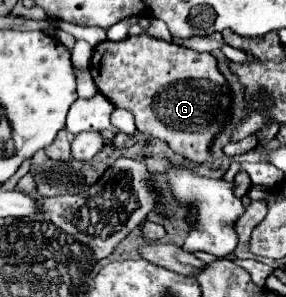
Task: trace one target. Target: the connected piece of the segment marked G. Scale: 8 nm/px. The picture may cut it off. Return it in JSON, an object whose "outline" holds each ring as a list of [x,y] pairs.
{"outline":[[[141,34],[129,36],[121,42],[101,42],[93,52],[89,72],[103,96],[107,96],[117,108],[125,108],[135,116],[139,132],[167,142],[173,152],[195,164],[203,164],[211,156],[211,146],[219,134],[219,112],[225,112],[223,118],[227,118],[231,106],[231,90],[225,76],[217,68],[215,56]]]}

